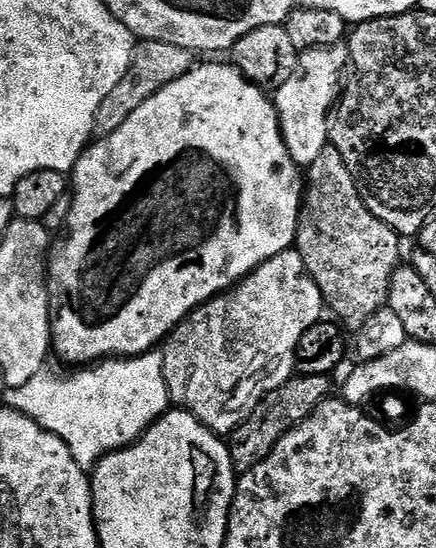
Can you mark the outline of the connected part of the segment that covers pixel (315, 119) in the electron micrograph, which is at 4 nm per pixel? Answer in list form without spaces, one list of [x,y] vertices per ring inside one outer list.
[[[346,44],[334,45],[333,47],[321,47],[320,49],[308,49],[300,52],[299,62],[293,71],[293,75],[289,75],[289,79],[285,79],[285,83],[277,90],[274,90],[273,100],[275,103],[275,113],[279,116],[279,130],[283,133],[283,142],[289,151],[289,155],[295,160],[296,165],[300,167],[309,167],[313,163],[313,159],[317,159],[317,155],[321,155],[321,151],[329,143],[331,135],[331,122],[333,120],[333,110],[336,108],[337,102],[341,96],[341,90],[345,85],[345,77],[343,81],[343,72],[348,72],[351,63],[351,52],[348,51]]]

